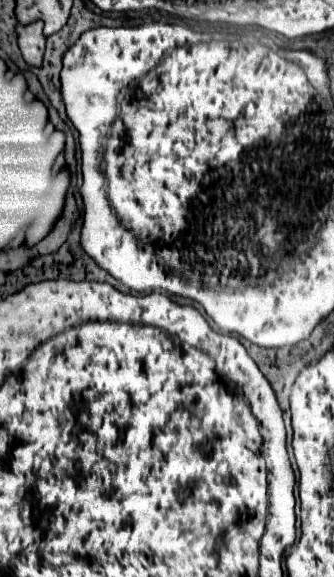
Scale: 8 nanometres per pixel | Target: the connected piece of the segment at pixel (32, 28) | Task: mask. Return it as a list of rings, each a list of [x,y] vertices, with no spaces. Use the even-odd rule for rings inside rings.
[[[32,22],[28,26],[16,26],[18,32],[18,46],[22,50],[22,56],[26,64],[30,66],[42,66],[44,56],[44,34],[42,34],[42,22]]]

